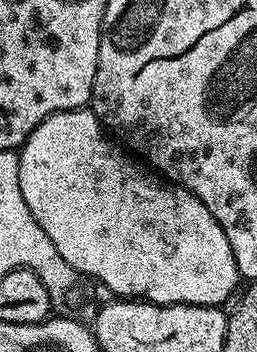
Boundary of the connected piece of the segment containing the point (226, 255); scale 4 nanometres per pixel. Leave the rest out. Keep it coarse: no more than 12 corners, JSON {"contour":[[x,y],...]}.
{"contour":[[92,108],[42,119],[19,191],[114,298],[224,306],[239,278],[195,194]]}

